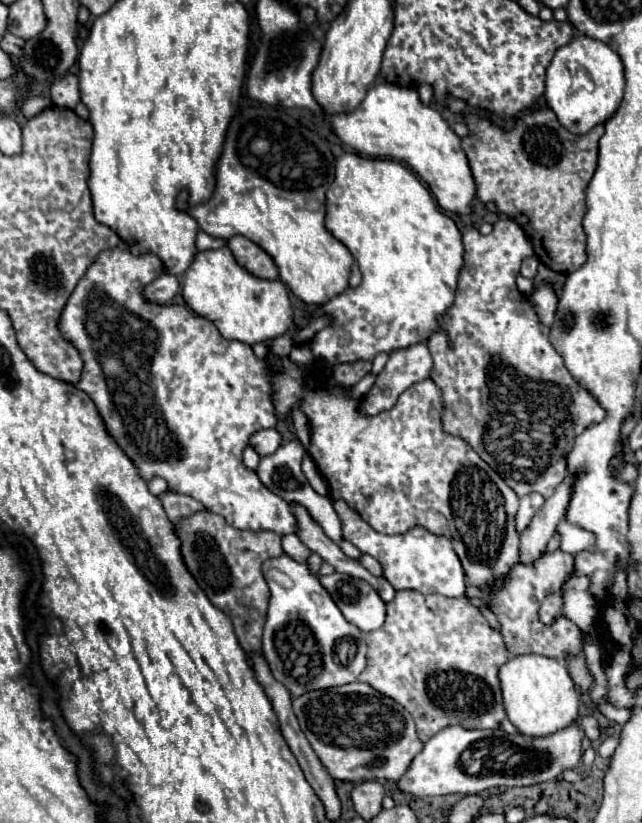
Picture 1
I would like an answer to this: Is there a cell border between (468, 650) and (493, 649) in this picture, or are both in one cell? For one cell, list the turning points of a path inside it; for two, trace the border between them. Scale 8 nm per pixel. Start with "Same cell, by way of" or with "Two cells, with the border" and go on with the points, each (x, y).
Same cell, by way of (481, 649)

